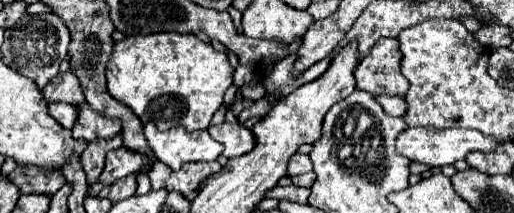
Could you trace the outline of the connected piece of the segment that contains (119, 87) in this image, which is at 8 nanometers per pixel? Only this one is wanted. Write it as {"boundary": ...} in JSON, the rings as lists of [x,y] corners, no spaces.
{"boundary":[[[152,33],[126,37],[114,45],[112,59],[106,65],[108,93],[130,107],[142,123],[154,121],[160,131],[168,131],[172,127],[184,127],[186,131],[206,129],[210,125],[212,115],[220,109],[226,89],[232,85],[232,67],[228,63],[226,53],[216,51],[210,43],[200,41],[196,35],[180,35],[180,33]]]}

